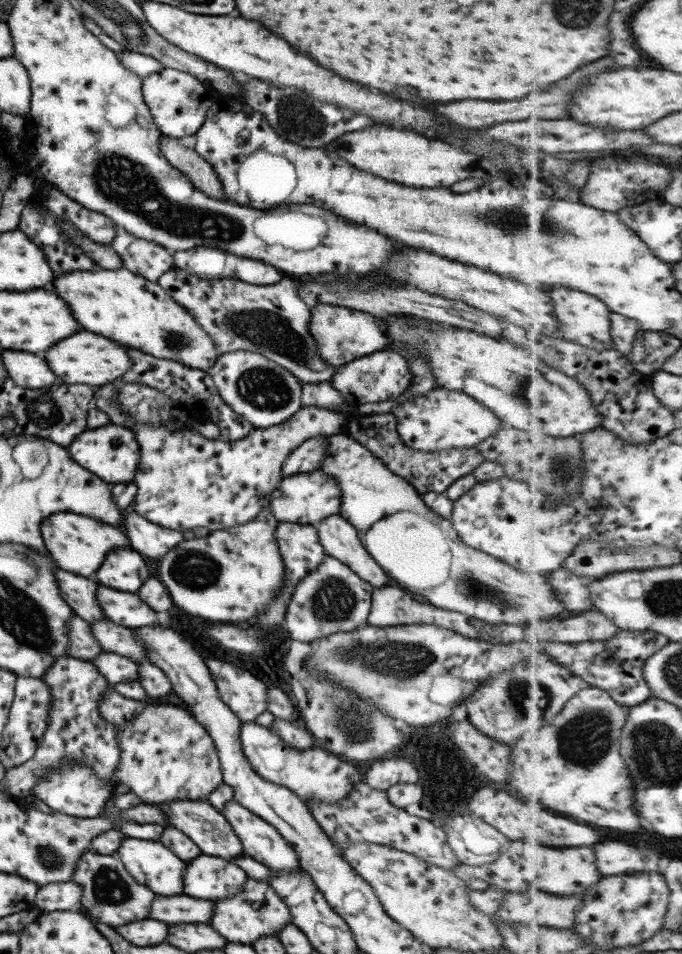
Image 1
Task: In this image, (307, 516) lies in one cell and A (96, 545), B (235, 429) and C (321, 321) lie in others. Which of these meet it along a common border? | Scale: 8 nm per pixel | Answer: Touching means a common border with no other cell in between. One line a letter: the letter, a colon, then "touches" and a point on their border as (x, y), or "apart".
A: apart
B: apart
C: apart

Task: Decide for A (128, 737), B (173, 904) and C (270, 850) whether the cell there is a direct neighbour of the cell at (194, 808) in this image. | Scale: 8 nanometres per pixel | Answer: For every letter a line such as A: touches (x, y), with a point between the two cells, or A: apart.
A: touches (178, 799)
B: apart
C: touches (232, 831)

